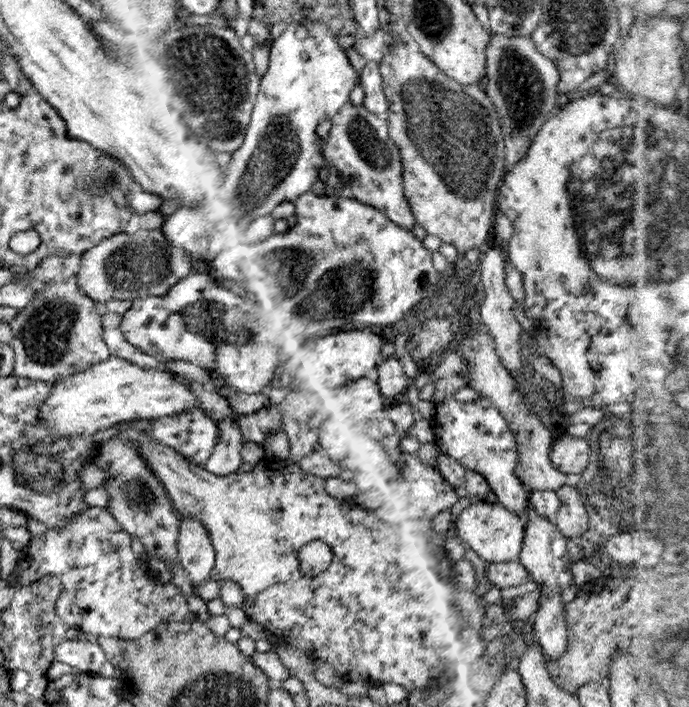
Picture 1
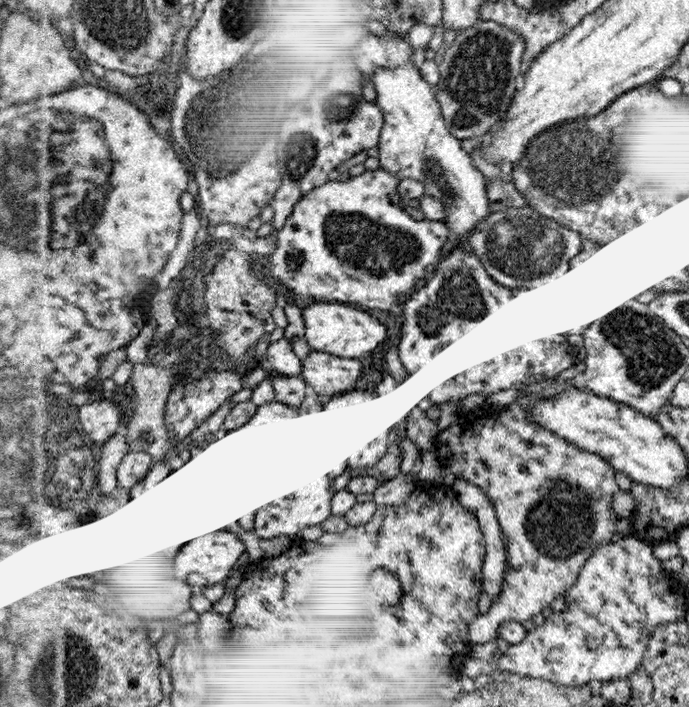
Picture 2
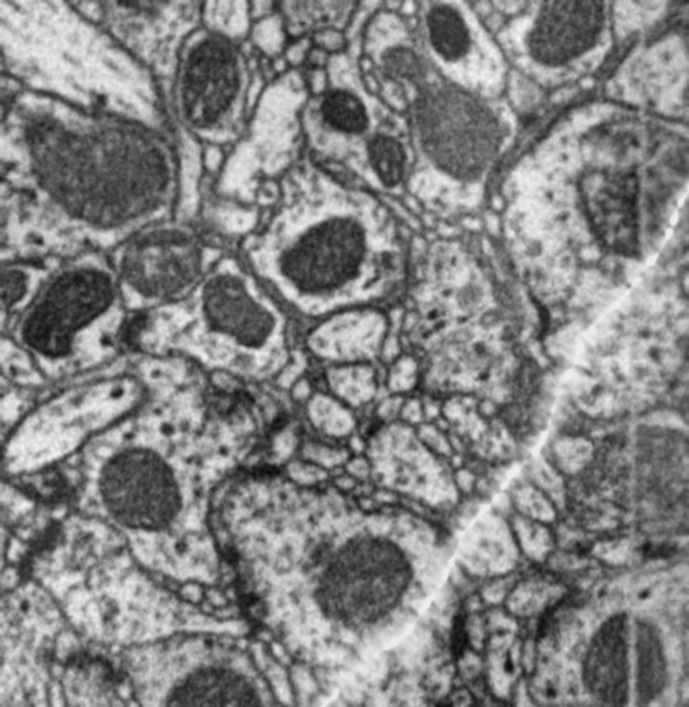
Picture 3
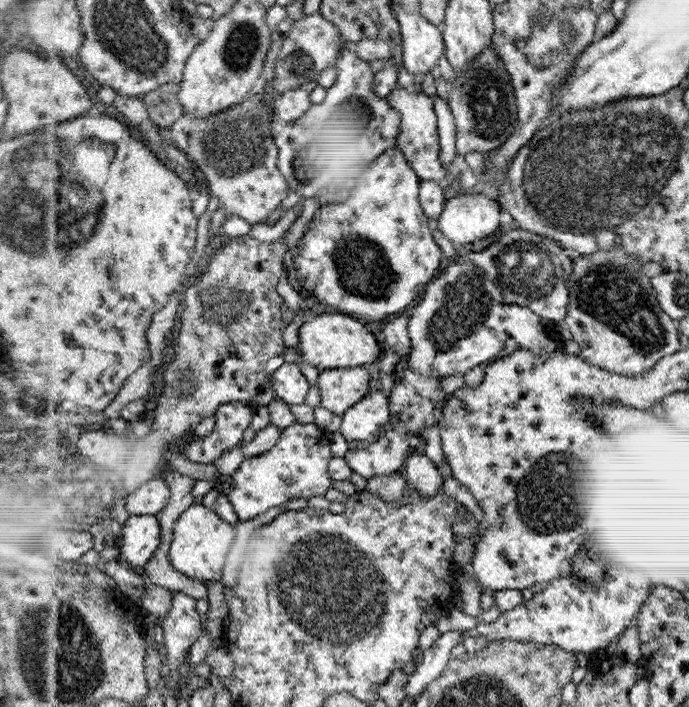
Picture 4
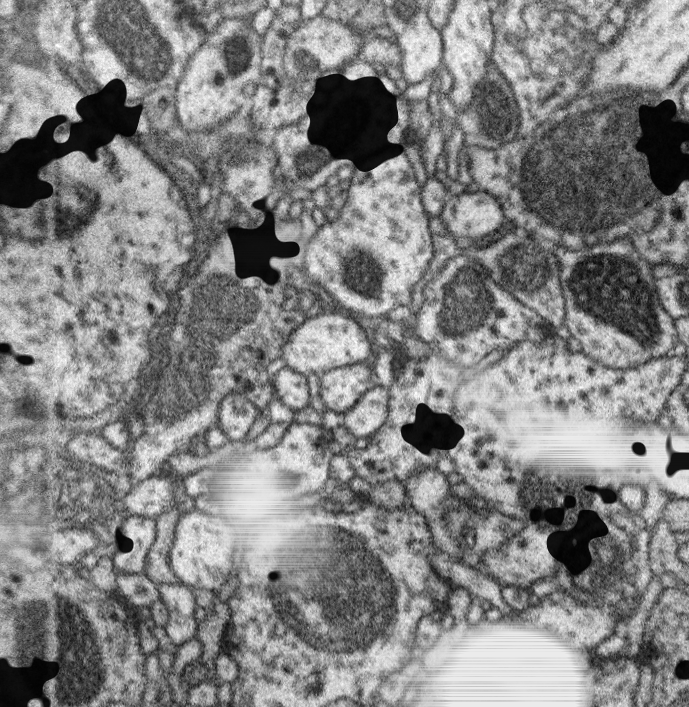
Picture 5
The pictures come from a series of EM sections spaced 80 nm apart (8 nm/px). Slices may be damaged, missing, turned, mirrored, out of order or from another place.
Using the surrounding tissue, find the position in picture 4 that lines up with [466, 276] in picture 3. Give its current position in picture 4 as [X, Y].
[227, 283]

